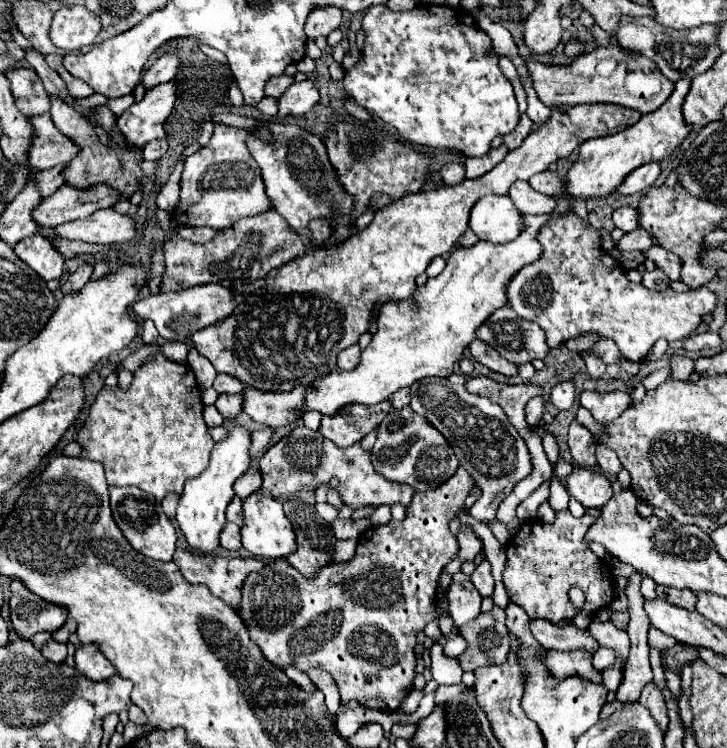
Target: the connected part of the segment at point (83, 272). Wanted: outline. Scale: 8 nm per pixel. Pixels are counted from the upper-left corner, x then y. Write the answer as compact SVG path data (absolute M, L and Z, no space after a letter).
M82 262L82 264L78 266L78 270L76 270L74 274L70 274L70 278L64 282L64 286L62 286L62 294L68 296L68 294L72 294L72 292L82 290L82 286L90 280L90 274L92 274L92 264Z

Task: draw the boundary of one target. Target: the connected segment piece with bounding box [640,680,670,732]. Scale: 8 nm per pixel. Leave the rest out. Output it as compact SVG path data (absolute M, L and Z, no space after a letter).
M656 680L648 682L648 686L644 686L642 696L640 696L640 702L650 708L650 712L652 712L654 718L658 720L660 728L666 732L668 722L670 722L670 720L668 720L668 706L666 706L666 696L664 696L664 692L660 690L660 686L656 684Z

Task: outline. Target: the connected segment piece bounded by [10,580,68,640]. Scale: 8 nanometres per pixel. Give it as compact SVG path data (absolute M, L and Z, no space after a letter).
M20 580L10 584L10 622L16 634L24 640L32 640L38 632L54 632L64 626L68 612L60 606L48 604L30 590L26 590Z

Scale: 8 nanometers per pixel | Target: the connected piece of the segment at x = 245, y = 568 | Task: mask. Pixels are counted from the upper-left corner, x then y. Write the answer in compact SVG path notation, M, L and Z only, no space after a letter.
M176 550L174 552L174 562L180 568L182 576L192 582L192 584L206 584L214 596L224 600L230 606L236 606L240 602L240 588L244 578L254 572L264 568L262 558L222 558L222 556L200 556L192 554L188 550Z

